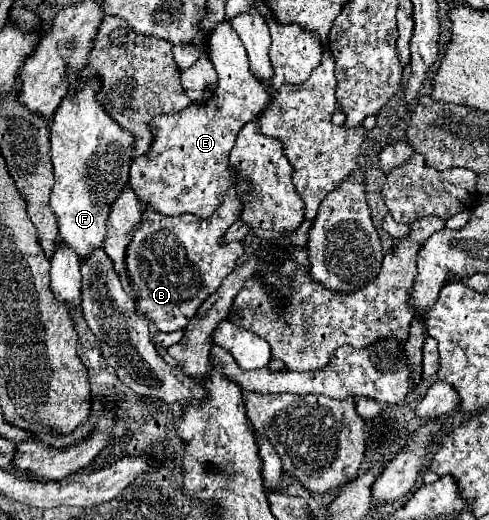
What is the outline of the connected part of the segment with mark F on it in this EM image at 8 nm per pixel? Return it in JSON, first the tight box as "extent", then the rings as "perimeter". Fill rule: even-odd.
{"extent":[50,80,134,258],"perimeter":[[[92,80],[82,86],[74,98],[62,98],[54,112],[50,142],[52,166],[56,184],[50,196],[50,208],[58,216],[60,240],[76,250],[80,258],[88,256],[92,248],[102,246],[106,238],[106,216],[114,196],[128,182],[130,152],[134,138],[122,132],[96,100],[98,82]]]}

